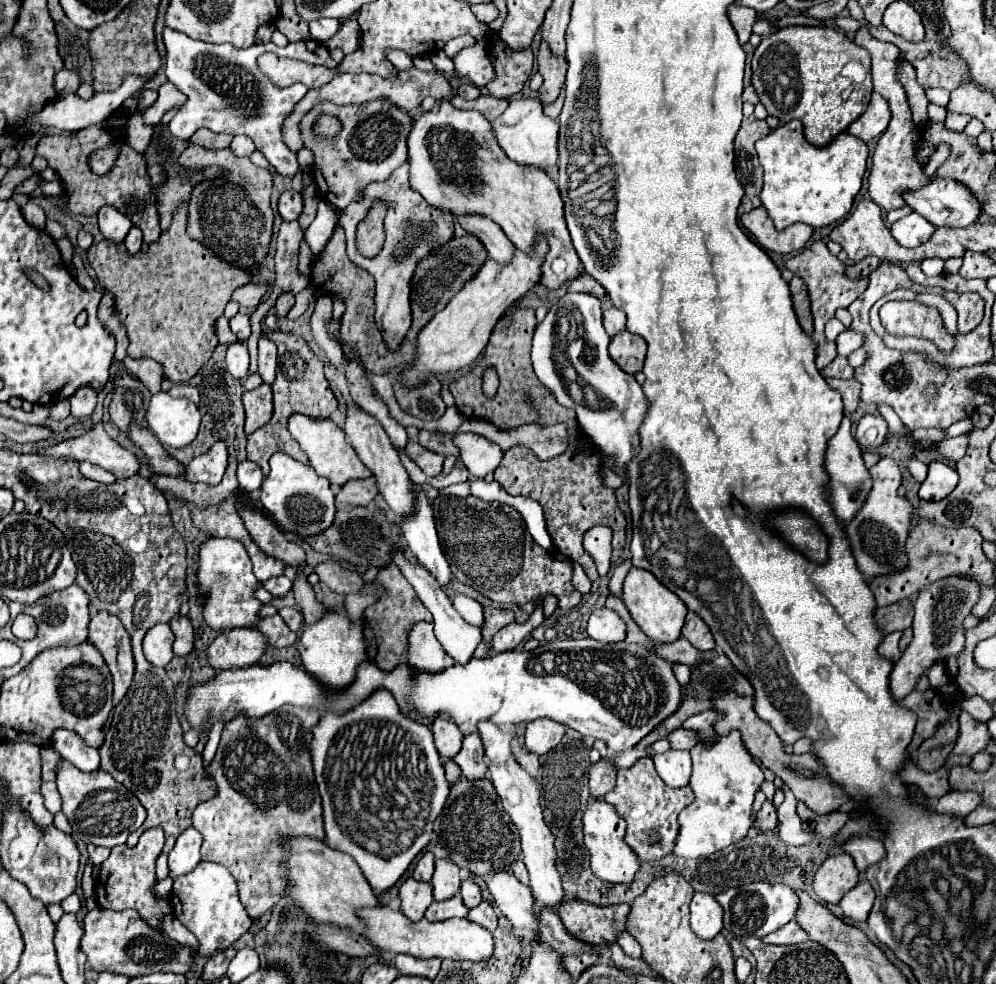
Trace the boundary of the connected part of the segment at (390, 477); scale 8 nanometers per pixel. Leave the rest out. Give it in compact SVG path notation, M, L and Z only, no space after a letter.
M348 404L344 432L348 436L348 442L352 444L352 448L356 450L356 454L364 462L364 466L374 472L374 478L378 480L380 494L384 496L388 506L392 510L396 510L400 516L410 514L412 508L414 508L414 492L412 492L414 484L412 484L406 468L402 466L398 452L390 446L390 438L386 438L386 432L382 430L382 424L374 416L370 416L368 412L364 412L362 408L358 408L354 404Z

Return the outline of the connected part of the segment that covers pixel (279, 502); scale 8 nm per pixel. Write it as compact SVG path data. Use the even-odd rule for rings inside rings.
M276 452L270 458L270 472L266 480L262 482L258 500L262 506L272 514L278 528L286 534L292 534L296 538L312 538L326 528L332 526L336 504L334 504L334 492L330 488L330 482L316 474L316 470L308 464L302 464L294 458L290 458L284 452ZM310 502L310 504L306 504Z

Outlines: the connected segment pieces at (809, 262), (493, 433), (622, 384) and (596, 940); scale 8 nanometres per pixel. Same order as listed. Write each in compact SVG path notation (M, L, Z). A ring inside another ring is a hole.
M814 242L810 248L802 250L800 254L792 256L786 262L788 270L794 270L796 276L800 276L806 286L808 286L808 296L810 296L811 312L813 316L814 332L812 338L816 348L816 367L820 371L827 367L837 356L835 342L827 341L824 336L824 327L828 320L834 318L834 312L838 308L848 308L868 286L868 278L848 278L846 276L846 264L840 262L836 256L832 256L826 248L824 242Z
M464 420L456 434L460 432L476 432L482 436L488 436L492 442L502 446L502 450L508 450L512 446L526 446L530 448L540 460L550 460L558 454L562 454L569 444L570 435L568 427L562 424L554 426L538 426L538 424L524 424L514 430L498 430L496 426L490 426L486 420Z
M572 292L564 294L556 304L552 304L544 322L540 322L534 332L532 368L536 378L554 394L558 404L572 408L576 412L582 430L594 440L594 444L600 446L602 452L616 456L618 460L616 474L622 476L626 460L630 460L630 456L634 456L640 450L638 426L646 416L648 406L646 406L642 388L634 380L634 376L620 370L618 364L614 364L612 358L608 356L610 336L602 326L600 306L602 304L596 296L572 294ZM568 364L594 390L596 402L590 402L590 406L576 402L568 394L568 388L564 386L564 380L562 380L562 368Z
M562 902L562 910L558 910L568 934L590 946L616 942L616 936L626 928L628 914L630 904L602 908L586 902Z

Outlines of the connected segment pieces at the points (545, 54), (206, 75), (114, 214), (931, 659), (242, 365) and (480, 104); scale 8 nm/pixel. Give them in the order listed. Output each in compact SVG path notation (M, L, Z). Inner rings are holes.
M542 42L540 52L538 52L538 72L544 78L542 88L538 90L542 104L546 102L554 102L560 94L560 90L564 88L564 80L566 80L566 56L556 56L552 54L550 46L546 42Z
M164 28L164 44L166 44L166 52L168 52L166 54L166 76L186 96L186 104L180 106L178 114L168 124L170 134L176 138L182 138L182 140L190 140L190 136L198 128L208 128L216 134L218 132L246 134L254 140L256 148L266 156L266 160L274 166L274 170L278 174L292 178L298 172L298 160L296 160L296 152L292 152L282 140L282 124L294 112L294 106L304 98L308 88L304 84L292 84L286 88L278 88L258 70L258 56L264 52L282 52L282 56L302 60L308 64L322 64L322 66L334 70L334 68L338 68L338 62L334 62L330 58L326 46L320 42L314 42L314 40L306 40L306 42L290 42L286 48L280 48L272 42L258 42L250 48L236 48L230 44L208 44L208 42L192 40L190 36L170 30L170 28Z
M102 206L98 210L98 224L104 238L112 242L122 242L128 230L132 228L132 222L124 214L120 214L114 206Z
M948 576L942 580L932 582L930 586L922 588L916 598L916 614L914 614L914 638L908 644L908 648L902 652L900 660L896 662L890 678L890 690L892 694L900 700L908 696L920 676L924 676L934 662L946 660L950 656L958 656L964 646L966 646L966 628L964 628L964 618L972 612L980 598L980 584L968 576Z
M234 342L228 346L228 354L226 354L226 370L234 376L234 378L244 378L248 372L248 364L250 364L250 356L248 356L248 348L244 342Z
M482 94L476 100L466 100L462 96L452 96L450 102L454 106L458 106L458 108L462 108L462 110L468 110L468 108L470 110L478 110L490 122L494 118L498 118L498 114L502 114L502 110L506 110L506 106L508 106L508 100L500 100L500 98L494 98L490 94Z

